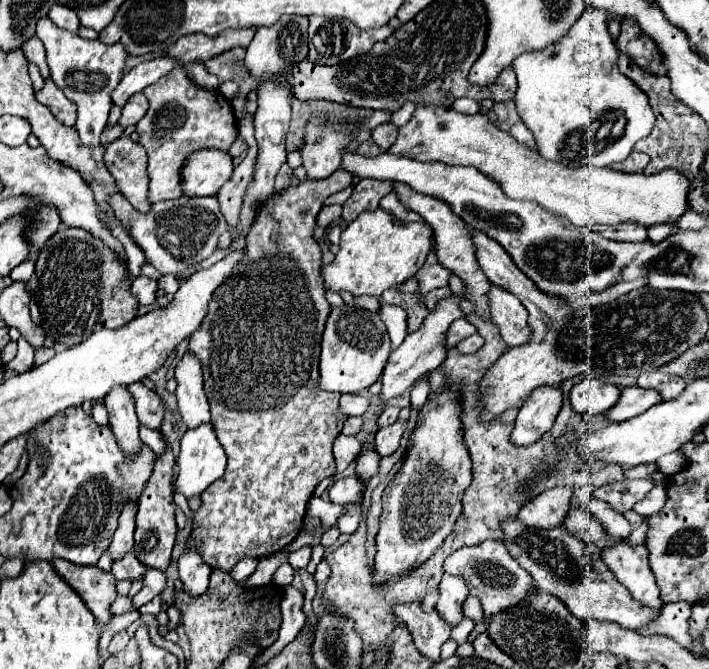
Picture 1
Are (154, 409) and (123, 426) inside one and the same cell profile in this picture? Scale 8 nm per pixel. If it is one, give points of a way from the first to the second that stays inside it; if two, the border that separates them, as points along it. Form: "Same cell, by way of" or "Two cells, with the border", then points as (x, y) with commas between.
Two cells, with the border (127, 385), (129, 393), (132, 394), (133, 401), (135, 401), (135, 411), (141, 425)

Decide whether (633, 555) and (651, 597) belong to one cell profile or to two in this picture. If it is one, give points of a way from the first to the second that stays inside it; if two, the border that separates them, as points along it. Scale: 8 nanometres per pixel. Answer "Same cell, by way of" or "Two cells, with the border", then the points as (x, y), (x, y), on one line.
Same cell, by way of (636, 579), (651, 589)

